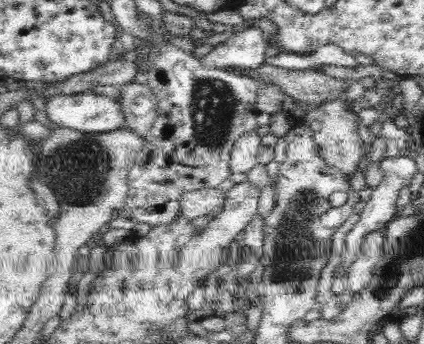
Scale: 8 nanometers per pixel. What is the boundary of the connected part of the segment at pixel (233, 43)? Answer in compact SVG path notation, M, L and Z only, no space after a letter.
M259 27L241 28L205 55L200 63L205 68L236 66L254 70L264 63L266 48L264 32Z

